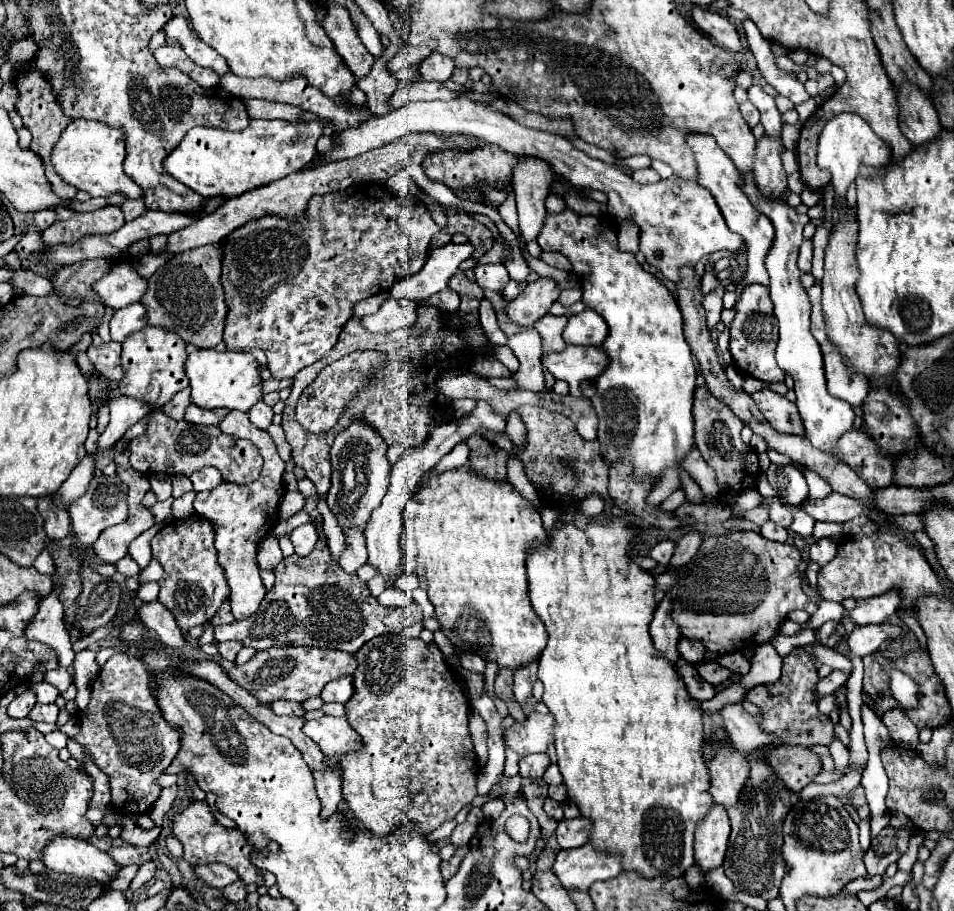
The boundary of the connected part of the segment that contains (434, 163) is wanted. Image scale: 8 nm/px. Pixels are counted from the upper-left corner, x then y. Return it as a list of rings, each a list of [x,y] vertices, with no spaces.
[[[485,145],[485,147],[477,147],[477,149],[469,149],[469,151],[459,151],[459,149],[447,149],[447,151],[439,151],[439,153],[429,153],[421,167],[425,171],[425,175],[431,181],[439,181],[451,189],[457,187],[465,187],[465,189],[475,189],[481,193],[481,189],[477,187],[477,181],[487,181],[489,185],[497,183],[497,181],[511,181],[511,169],[513,165],[519,161],[517,155],[505,153],[501,149],[497,149],[495,145]]]

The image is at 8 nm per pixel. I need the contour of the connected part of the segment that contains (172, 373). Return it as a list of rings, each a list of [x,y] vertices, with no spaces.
[[[145,325],[143,329],[131,333],[123,343],[121,363],[125,377],[119,383],[121,395],[151,401],[155,407],[163,407],[175,393],[189,385],[185,375],[185,361],[187,361],[187,343],[169,329]]]

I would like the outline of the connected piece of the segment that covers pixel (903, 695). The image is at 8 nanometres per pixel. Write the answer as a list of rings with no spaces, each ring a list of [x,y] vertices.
[[[889,667],[889,675],[891,675],[891,689],[895,699],[903,705],[903,707],[913,707],[917,705],[917,685],[911,677],[905,677],[905,673],[899,673],[899,669]]]

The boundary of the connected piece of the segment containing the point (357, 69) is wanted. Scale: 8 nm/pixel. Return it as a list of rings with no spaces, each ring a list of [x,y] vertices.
[[[341,5],[331,6],[329,9],[329,39],[333,41],[333,47],[337,55],[343,59],[347,69],[353,73],[355,81],[369,75],[375,57],[369,55],[365,45],[361,43],[357,29],[353,27],[353,21],[349,17],[349,11]]]

